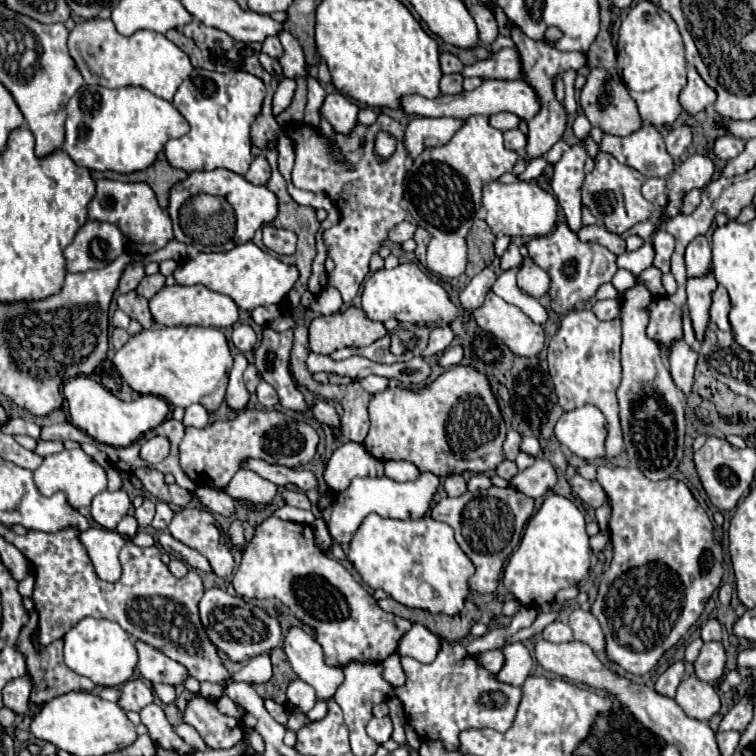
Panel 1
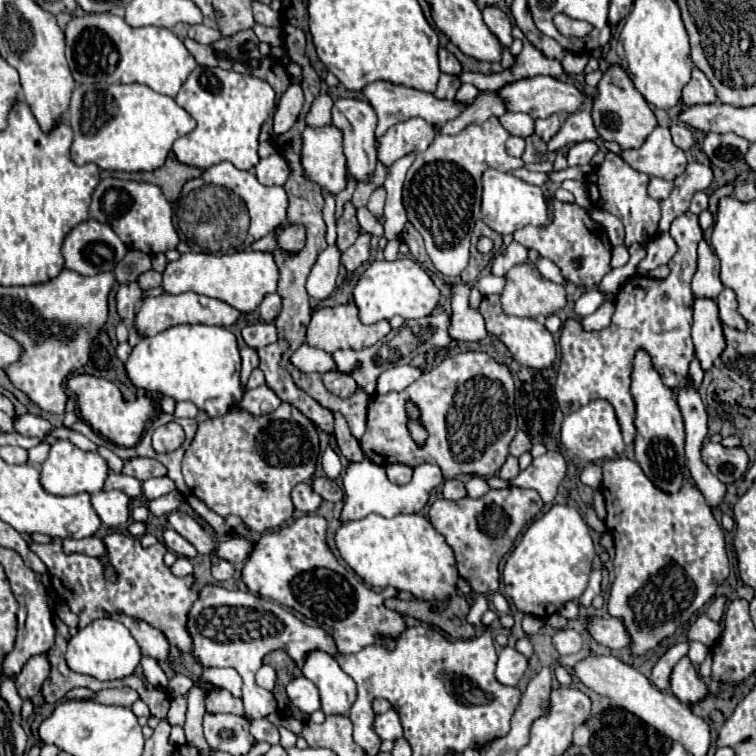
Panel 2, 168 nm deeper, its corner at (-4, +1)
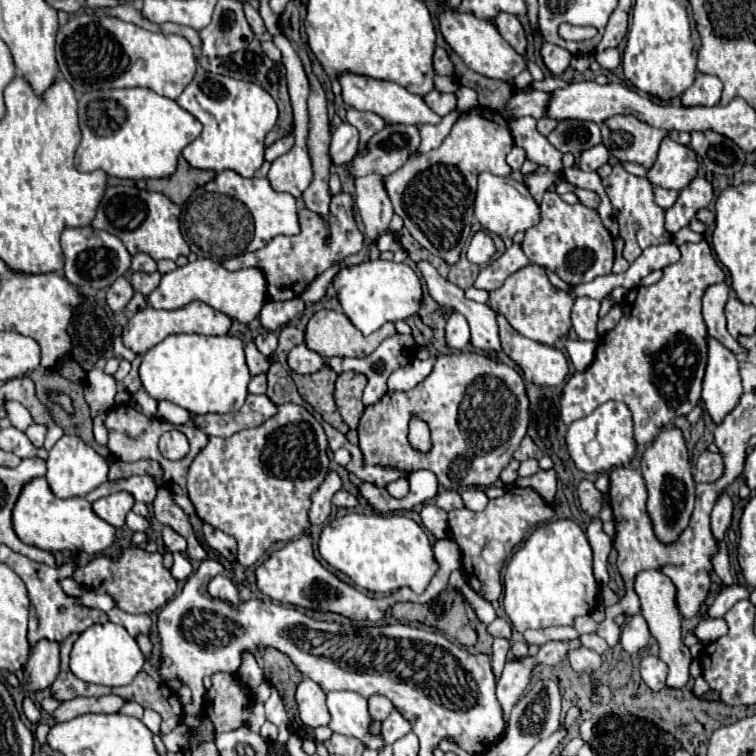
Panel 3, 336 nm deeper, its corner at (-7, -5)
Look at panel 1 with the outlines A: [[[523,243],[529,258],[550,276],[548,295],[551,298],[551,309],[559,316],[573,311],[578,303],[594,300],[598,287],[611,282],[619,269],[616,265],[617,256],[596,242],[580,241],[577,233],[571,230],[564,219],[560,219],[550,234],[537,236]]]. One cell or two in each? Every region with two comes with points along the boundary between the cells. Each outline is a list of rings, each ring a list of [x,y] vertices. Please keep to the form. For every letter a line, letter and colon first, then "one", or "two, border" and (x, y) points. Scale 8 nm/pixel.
A: one

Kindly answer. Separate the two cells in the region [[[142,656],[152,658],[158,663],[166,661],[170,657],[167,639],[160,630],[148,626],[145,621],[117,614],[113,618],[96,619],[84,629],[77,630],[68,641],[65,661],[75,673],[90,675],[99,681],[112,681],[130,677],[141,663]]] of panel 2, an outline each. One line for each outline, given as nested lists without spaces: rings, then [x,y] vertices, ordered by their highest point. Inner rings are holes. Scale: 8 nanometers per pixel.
[[[117,614],[115,619],[122,622],[130,631],[134,640],[138,642],[142,656],[152,658],[158,663],[162,663],[170,657],[170,645],[160,630],[148,626],[145,621],[129,618],[124,614]]]
[[[104,617],[89,623],[69,639],[65,652],[68,667],[83,675],[90,675],[99,681],[112,681],[130,677],[141,663],[141,650],[130,631],[115,617]]]

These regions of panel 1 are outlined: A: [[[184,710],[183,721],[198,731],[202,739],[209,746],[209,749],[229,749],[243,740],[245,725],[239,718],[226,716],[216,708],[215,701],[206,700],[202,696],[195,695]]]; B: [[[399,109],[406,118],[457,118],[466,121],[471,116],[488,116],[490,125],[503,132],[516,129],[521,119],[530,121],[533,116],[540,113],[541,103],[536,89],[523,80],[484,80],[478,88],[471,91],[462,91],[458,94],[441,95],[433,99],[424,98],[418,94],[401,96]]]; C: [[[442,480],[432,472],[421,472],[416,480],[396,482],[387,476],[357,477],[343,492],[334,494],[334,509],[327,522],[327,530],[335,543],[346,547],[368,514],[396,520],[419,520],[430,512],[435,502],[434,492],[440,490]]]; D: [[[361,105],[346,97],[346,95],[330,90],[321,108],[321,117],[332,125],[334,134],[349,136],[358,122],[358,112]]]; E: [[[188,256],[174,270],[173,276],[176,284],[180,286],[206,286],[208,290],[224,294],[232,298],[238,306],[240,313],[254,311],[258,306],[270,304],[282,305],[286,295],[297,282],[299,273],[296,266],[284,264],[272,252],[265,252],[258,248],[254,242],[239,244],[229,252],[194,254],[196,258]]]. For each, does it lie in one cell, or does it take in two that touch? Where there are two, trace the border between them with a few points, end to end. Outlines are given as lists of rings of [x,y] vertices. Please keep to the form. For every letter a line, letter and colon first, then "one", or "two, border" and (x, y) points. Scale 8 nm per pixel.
A: one
B: two, border (489, 117), (499, 111), (510, 111), (521, 118)
C: one
D: one
E: one

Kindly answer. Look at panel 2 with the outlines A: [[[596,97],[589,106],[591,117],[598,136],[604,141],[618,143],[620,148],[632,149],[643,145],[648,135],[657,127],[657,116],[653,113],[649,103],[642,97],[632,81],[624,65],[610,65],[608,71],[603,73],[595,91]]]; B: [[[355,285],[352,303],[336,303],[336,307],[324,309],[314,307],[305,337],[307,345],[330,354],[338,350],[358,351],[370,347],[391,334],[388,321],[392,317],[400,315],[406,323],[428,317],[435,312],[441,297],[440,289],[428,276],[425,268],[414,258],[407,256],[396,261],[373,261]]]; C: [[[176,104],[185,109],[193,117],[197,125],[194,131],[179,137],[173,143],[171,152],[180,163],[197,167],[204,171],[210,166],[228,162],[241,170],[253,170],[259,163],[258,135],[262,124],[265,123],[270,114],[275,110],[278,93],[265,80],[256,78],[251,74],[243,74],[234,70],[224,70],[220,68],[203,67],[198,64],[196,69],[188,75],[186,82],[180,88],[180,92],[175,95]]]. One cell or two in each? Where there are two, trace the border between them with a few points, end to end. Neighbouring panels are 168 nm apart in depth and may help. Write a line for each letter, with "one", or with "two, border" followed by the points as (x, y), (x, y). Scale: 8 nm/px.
A: one
B: two, border (353, 301), (357, 307), (358, 317), (364, 323), (371, 324), (383, 319), (387, 321)
C: one

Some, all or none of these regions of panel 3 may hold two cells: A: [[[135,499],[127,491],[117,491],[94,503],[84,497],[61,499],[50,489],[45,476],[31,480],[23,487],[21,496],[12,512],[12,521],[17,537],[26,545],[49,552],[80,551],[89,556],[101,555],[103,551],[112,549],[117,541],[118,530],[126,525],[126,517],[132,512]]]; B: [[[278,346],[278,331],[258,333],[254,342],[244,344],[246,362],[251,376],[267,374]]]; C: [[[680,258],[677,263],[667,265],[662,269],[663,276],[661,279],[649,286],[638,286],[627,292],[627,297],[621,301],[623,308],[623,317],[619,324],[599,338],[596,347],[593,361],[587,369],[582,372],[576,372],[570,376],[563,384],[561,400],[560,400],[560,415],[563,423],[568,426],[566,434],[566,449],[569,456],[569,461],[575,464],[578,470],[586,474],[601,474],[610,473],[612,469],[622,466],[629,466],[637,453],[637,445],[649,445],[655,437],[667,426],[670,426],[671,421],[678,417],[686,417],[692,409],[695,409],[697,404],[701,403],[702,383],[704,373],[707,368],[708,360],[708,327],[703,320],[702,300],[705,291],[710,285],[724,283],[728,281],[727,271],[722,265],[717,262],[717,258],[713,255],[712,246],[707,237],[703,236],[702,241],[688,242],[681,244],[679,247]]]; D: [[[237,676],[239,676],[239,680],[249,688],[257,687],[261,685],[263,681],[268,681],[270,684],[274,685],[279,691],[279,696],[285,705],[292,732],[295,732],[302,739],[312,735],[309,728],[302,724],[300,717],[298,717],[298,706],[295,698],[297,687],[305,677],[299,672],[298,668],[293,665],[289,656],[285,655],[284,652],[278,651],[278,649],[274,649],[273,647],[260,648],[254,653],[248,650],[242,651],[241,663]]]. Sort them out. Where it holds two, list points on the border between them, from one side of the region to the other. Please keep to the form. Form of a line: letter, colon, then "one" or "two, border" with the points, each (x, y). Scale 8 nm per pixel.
A: two, border (92, 504), (92, 510), (117, 530)
B: two, border (254, 342), (254, 345), (261, 352), (272, 358)
C: two, border (567, 425), (607, 400), (618, 400), (630, 411), (633, 436), (638, 443)
D: two, border (253, 653), (260, 667), (266, 680)

